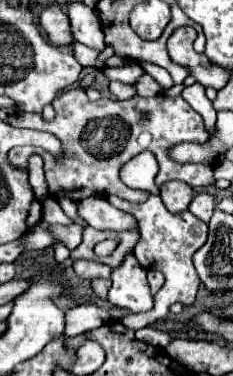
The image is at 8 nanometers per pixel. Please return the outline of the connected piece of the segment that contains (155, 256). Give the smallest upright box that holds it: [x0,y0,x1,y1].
[107,196,207,330]

